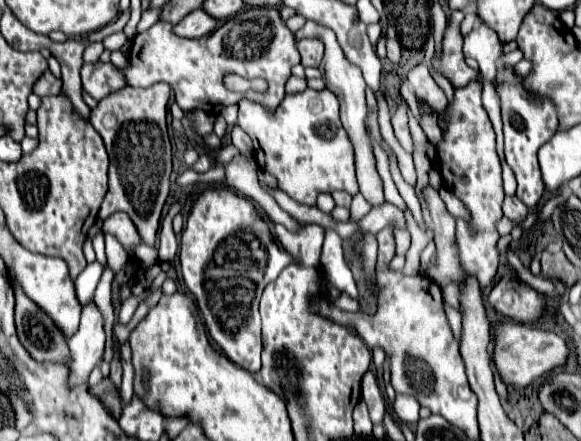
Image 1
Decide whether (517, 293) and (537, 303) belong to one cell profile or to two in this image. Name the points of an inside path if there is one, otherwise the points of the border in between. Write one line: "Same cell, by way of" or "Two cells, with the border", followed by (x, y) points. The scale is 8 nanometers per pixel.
Same cell, by way of (527, 297)

